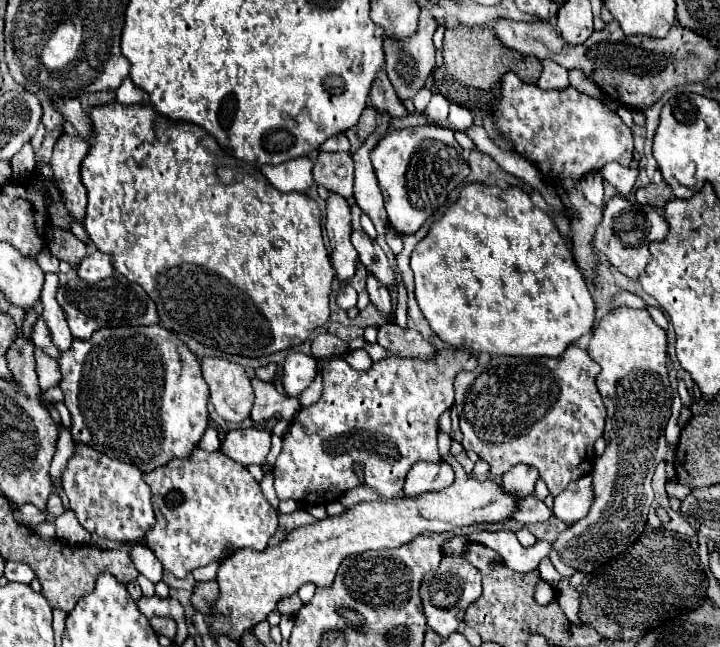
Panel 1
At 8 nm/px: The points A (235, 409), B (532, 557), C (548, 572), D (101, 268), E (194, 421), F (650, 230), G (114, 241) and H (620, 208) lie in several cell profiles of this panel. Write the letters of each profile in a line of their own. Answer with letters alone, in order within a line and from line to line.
A
B
C
D
E
F H
G

